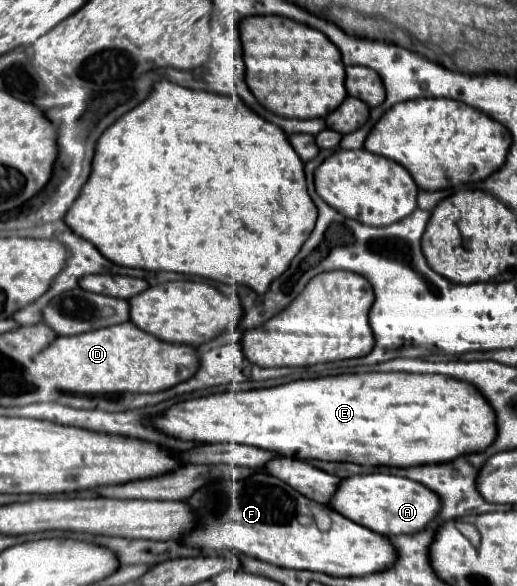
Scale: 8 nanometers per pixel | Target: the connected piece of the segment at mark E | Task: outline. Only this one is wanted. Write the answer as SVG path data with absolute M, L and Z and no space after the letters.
M355 373L321 379L291 381L271 389L241 393L217 393L173 405L167 413L153 417L153 427L185 441L201 443L243 443L275 451L291 459L319 459L357 463L367 467L417 467L449 463L461 455L483 453L497 437L497 419L493 407L467 381L447 375L415 373Z

